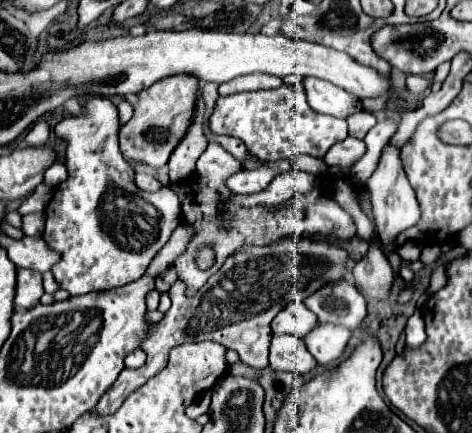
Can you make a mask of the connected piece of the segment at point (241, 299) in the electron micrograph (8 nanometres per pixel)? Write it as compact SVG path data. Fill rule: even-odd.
M307 236L303 240L279 240L271 246L241 246L235 254L231 254L221 270L209 278L209 282L197 292L195 298L185 296L183 282L175 282L169 288L171 308L165 316L153 324L151 332L145 340L141 340L139 350L147 354L147 362L137 370L123 370L115 384L103 394L99 404L91 410L97 416L109 416L117 412L123 400L141 388L149 378L161 372L167 366L169 350L197 340L215 340L231 350L237 350L241 360L251 368L269 366L269 340L273 336L269 324L291 302L291 290L297 286L303 292L303 298L319 290L331 280L339 280L345 276L343 262L347 260L347 252L337 248L321 236ZM225 326L225 328L223 328Z

